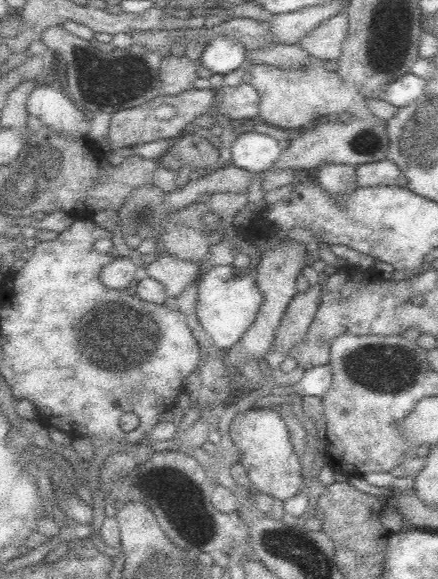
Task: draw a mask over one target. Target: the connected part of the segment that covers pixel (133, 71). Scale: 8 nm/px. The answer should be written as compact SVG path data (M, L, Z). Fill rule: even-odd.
M54 25L43 31L40 37L47 48L59 53L65 60L67 97L86 113L94 111L111 112L131 109L157 97L162 83L159 77L164 53L151 51L143 46L133 44L127 49L103 48L92 46L85 39L73 35L62 25ZM93 103L93 105L87 105Z

